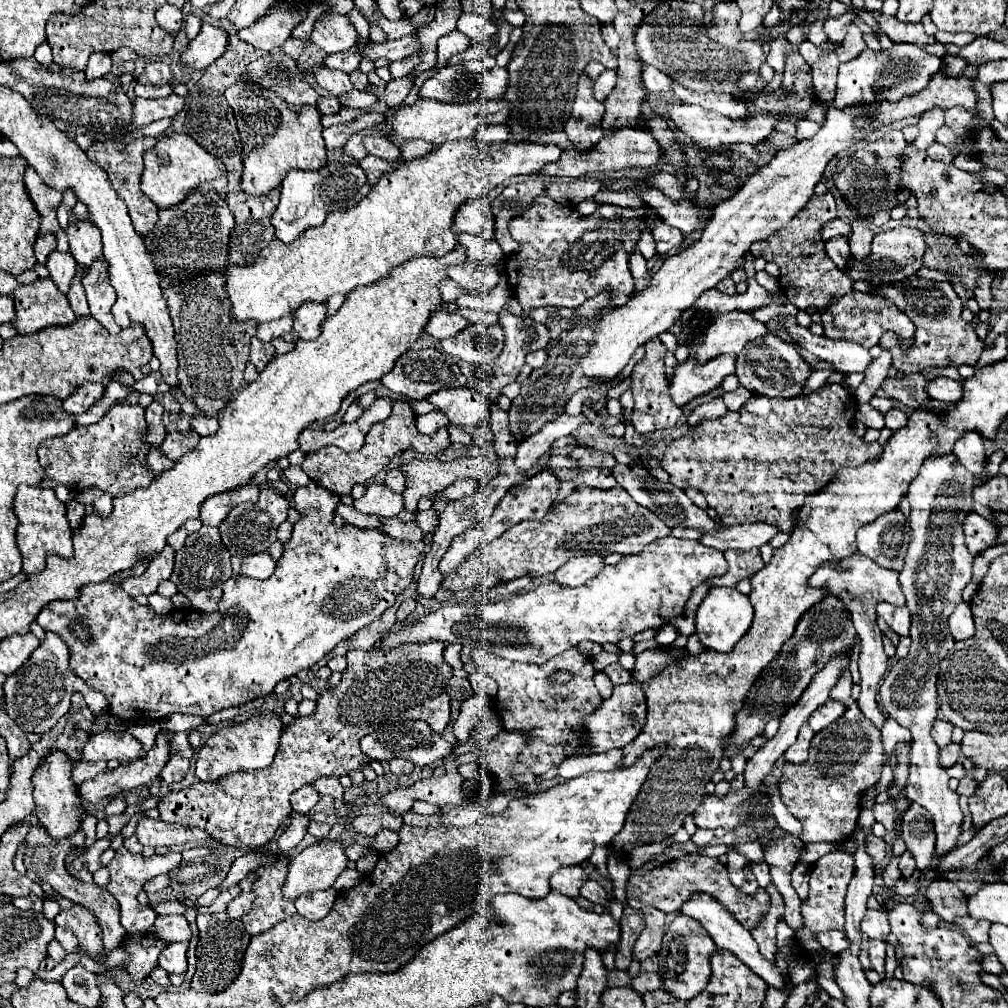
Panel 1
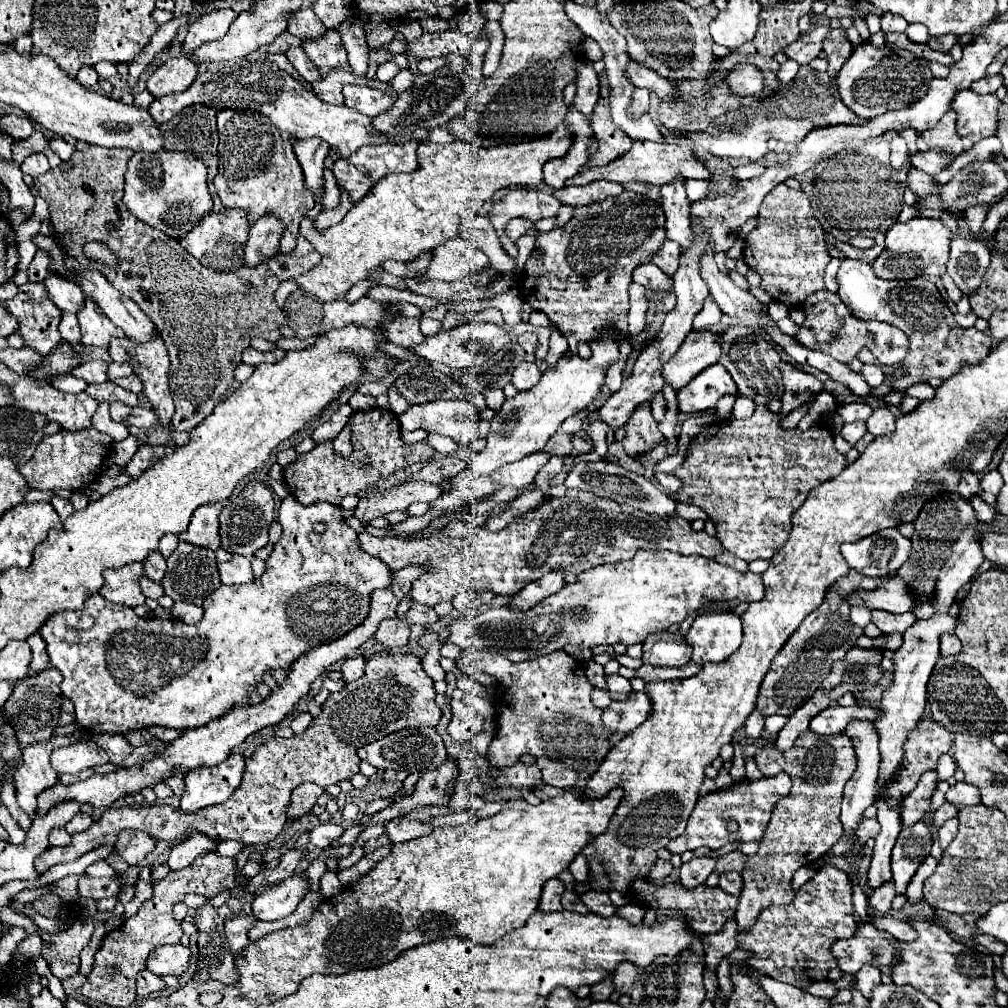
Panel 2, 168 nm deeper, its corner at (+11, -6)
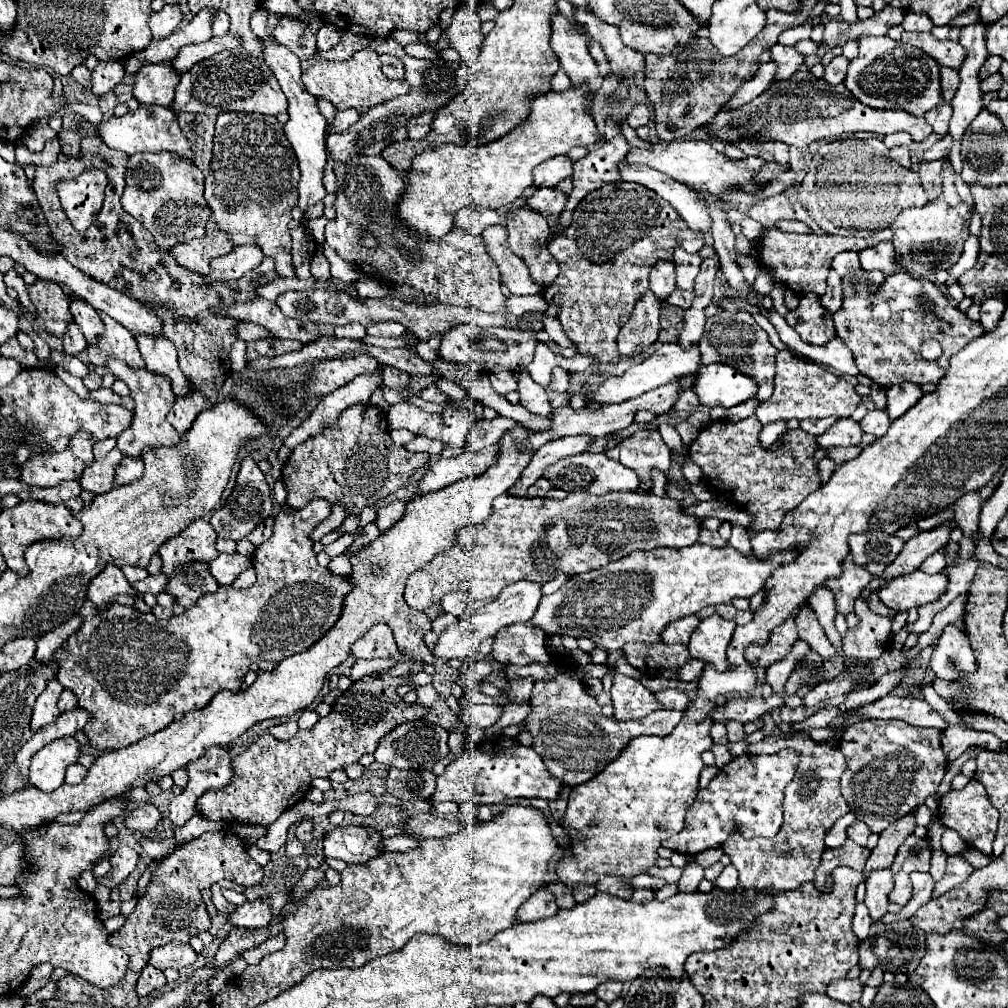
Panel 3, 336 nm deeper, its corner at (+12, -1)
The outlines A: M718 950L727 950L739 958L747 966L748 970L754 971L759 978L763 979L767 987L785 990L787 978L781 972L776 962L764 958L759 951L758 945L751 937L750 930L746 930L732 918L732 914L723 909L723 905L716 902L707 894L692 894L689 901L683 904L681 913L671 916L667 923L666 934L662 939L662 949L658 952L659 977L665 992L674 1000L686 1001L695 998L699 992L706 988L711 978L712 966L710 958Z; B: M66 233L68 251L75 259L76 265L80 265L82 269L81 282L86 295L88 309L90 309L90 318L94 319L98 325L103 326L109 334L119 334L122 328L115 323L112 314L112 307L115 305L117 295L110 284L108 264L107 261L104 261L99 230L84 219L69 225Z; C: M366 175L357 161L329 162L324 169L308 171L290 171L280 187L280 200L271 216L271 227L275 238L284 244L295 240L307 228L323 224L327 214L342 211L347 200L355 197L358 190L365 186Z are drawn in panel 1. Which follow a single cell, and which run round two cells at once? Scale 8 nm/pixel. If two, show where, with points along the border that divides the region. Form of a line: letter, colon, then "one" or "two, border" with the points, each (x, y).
A: two, border (681, 913), (685, 913), (697, 920), (718, 948)
B: two, border (103, 261), (99, 260), (82, 277)
C: one

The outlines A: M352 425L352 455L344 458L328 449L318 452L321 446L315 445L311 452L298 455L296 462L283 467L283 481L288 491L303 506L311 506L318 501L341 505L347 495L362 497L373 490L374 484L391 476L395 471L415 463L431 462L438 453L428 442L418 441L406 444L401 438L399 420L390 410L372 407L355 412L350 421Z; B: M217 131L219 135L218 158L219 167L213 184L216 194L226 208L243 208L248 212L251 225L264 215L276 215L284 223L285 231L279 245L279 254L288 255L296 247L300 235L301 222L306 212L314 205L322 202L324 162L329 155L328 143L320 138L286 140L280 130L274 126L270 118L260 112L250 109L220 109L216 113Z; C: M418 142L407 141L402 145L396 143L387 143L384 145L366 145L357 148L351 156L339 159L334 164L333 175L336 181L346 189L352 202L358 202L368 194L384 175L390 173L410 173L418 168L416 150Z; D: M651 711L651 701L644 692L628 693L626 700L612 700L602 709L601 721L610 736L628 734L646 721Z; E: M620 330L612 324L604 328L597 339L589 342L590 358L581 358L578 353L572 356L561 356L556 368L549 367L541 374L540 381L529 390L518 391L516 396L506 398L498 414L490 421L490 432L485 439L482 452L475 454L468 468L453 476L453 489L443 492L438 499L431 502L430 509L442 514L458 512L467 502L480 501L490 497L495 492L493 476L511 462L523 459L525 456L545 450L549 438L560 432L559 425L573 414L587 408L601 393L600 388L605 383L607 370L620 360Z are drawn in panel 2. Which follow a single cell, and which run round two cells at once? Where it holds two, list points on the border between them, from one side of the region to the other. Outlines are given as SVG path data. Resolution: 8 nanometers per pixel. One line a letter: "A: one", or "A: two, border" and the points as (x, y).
A: one
B: two, border (293, 140), (293, 151), (302, 170), (305, 185), (312, 193), (316, 203)
C: one
D: one
E: one

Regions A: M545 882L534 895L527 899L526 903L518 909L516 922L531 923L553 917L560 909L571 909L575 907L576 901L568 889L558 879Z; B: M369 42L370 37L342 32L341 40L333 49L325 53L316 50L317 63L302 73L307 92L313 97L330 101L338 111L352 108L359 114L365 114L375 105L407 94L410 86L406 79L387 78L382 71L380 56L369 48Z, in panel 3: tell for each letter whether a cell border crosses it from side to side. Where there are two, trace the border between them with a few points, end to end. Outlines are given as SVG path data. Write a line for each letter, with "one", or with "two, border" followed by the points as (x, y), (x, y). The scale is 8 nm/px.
A: two, border (542, 888), (550, 892), (559, 909)
B: two, border (368, 48), (361, 48), (342, 60), (318, 59)

